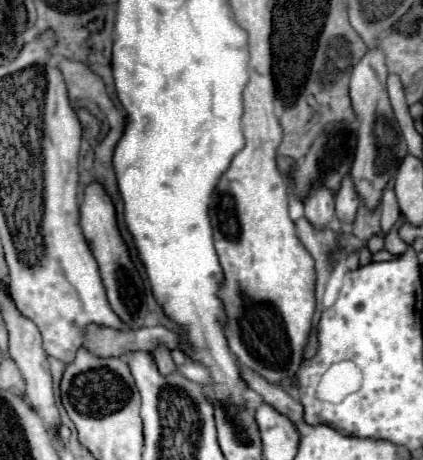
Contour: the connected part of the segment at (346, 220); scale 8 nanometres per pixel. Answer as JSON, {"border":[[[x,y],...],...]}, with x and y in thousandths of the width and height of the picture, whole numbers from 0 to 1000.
{"border":[[[813,385],[809,402],[804,402],[804,415],[794,420],[790,433],[794,433],[799,480],[809,489],[832,489],[837,476],[842,476],[842,459],[846,459],[851,433],[842,424],[842,411],[837,411],[837,398],[827,393],[827,385]]]}

